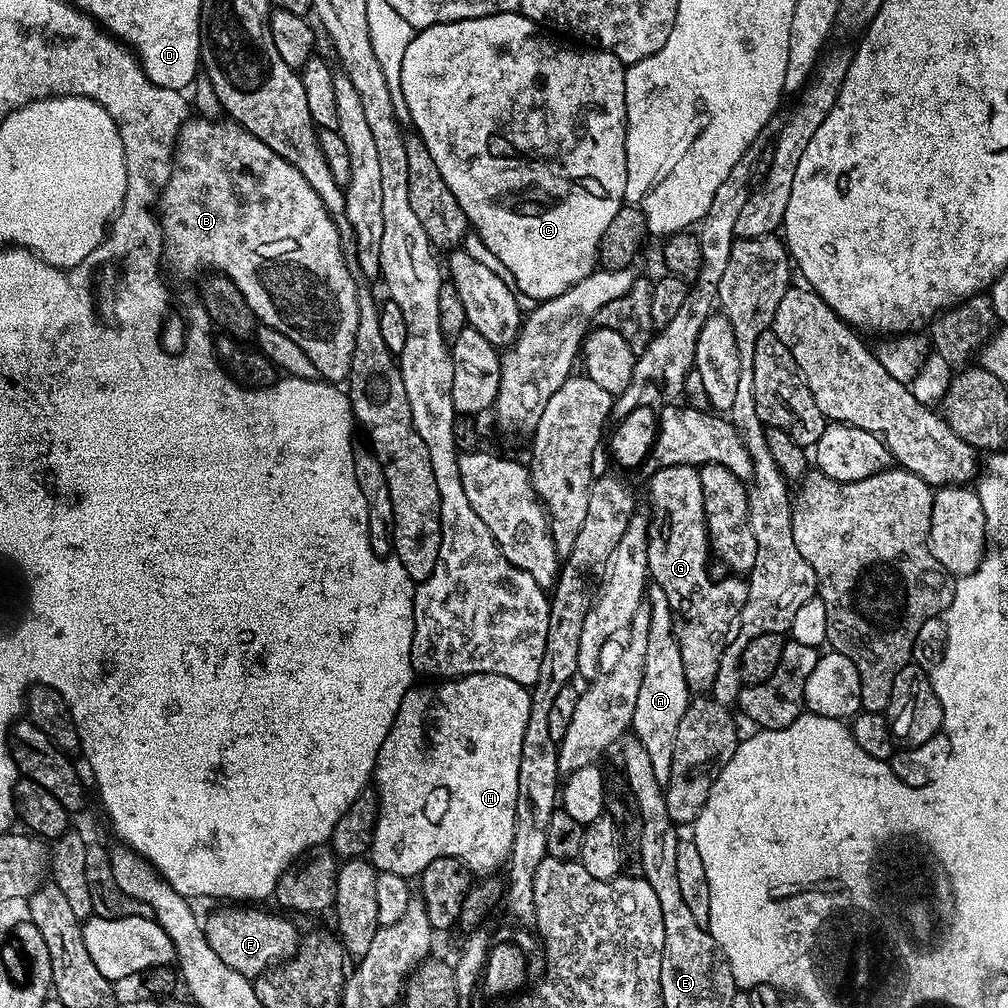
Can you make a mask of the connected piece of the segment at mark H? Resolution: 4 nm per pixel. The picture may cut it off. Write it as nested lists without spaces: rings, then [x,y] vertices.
[[[470,674],[469,676],[457,676],[454,680],[441,679],[439,682],[424,682],[424,685],[414,686],[405,694],[400,703],[400,709],[396,715],[396,720],[392,723],[392,729],[386,734],[386,742],[382,742],[382,746],[378,750],[378,758],[376,759],[376,770],[374,773],[374,791],[376,799],[380,802],[378,810],[378,822],[374,826],[374,838],[372,839],[372,847],[370,849],[370,859],[377,872],[385,872],[386,874],[398,874],[405,878],[419,877],[421,872],[426,870],[426,866],[430,866],[430,862],[434,862],[438,858],[454,858],[467,864],[469,873],[475,874],[480,878],[488,878],[491,872],[496,872],[505,867],[508,855],[510,854],[510,846],[514,842],[514,802],[518,802],[518,762],[522,762],[522,738],[526,734],[526,722],[530,722],[530,702],[532,701],[531,691],[525,685],[514,682],[514,678],[502,678],[502,674]]]

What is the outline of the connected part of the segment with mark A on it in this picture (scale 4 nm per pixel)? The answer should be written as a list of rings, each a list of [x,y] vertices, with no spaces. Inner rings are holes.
[[[649,583],[646,604],[650,608],[650,634],[646,642],[646,666],[642,670],[642,686],[638,689],[638,702],[634,706],[631,729],[640,744],[646,746],[646,754],[650,754],[650,764],[654,766],[654,778],[658,778],[663,786],[670,782],[670,762],[674,762],[674,738],[678,734],[678,722],[682,722],[682,714],[686,714],[690,703],[690,689],[686,682],[686,670],[682,666],[682,654],[676,641],[676,624],[672,621],[666,593],[657,584]]]

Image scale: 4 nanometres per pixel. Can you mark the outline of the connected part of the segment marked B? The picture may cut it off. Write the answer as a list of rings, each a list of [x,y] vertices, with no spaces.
[[[189,118],[180,127],[180,133],[176,139],[172,173],[166,186],[160,192],[158,219],[164,235],[164,260],[167,267],[169,264],[180,276],[197,275],[196,277],[199,277],[209,270],[228,276],[230,282],[234,282],[234,286],[238,286],[238,290],[242,290],[242,298],[246,298],[250,310],[263,327],[278,330],[282,334],[286,334],[286,338],[290,338],[290,342],[298,342],[298,346],[302,346],[306,358],[310,358],[310,362],[314,362],[317,377],[329,382],[347,381],[354,358],[354,334],[358,334],[358,294],[356,293],[358,281],[350,274],[350,270],[346,270],[337,221],[333,220],[326,210],[326,206],[314,190],[314,186],[310,186],[310,182],[306,182],[306,178],[302,178],[302,174],[298,174],[298,170],[294,166],[290,166],[290,162],[286,162],[286,158],[274,154],[274,150],[270,150],[270,146],[266,146],[266,142],[254,138],[254,134],[247,132],[242,125],[237,124],[231,118]]]

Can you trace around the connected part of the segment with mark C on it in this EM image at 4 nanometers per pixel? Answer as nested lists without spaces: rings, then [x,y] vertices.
[[[499,12],[493,16],[483,16],[482,18],[470,18],[469,20],[459,20],[458,22],[446,22],[445,24],[435,24],[429,28],[419,29],[413,35],[411,42],[406,46],[406,54],[402,57],[402,104],[408,107],[408,116],[412,119],[415,135],[430,150],[430,155],[434,157],[434,162],[438,165],[438,174],[442,174],[446,186],[450,186],[450,194],[454,194],[454,198],[458,198],[458,206],[462,206],[462,210],[466,214],[471,231],[477,232],[486,247],[495,255],[497,261],[506,266],[506,270],[510,270],[513,275],[514,288],[517,293],[529,295],[536,301],[549,300],[558,294],[562,294],[566,290],[570,290],[570,286],[574,286],[578,282],[582,282],[582,278],[586,278],[591,272],[597,271],[598,268],[598,249],[600,247],[600,239],[602,234],[606,234],[606,226],[610,226],[614,214],[618,214],[618,210],[625,207],[626,201],[624,191],[626,190],[626,78],[624,77],[626,66],[618,57],[609,52],[604,52],[600,48],[591,46],[576,46],[580,48],[567,48],[564,44],[559,44],[556,40],[551,40],[537,24],[530,18],[526,18],[517,12]]]

